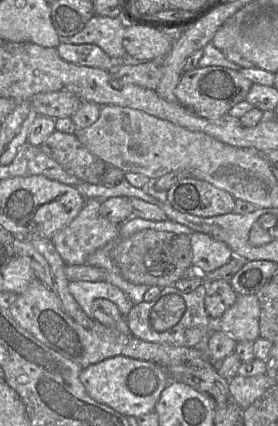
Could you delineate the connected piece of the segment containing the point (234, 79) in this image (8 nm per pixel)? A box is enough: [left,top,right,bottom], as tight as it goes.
[175,66,253,119]

